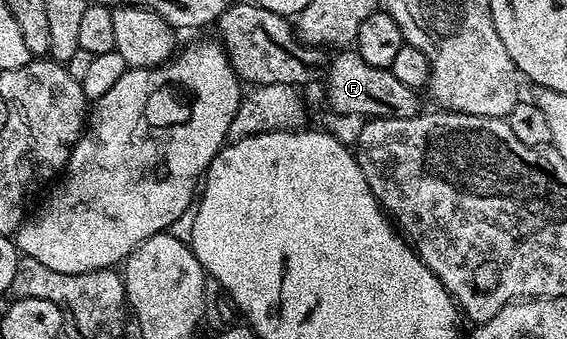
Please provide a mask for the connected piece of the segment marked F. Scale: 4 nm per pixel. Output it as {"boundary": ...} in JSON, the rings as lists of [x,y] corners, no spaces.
{"boundary":[[[341,51],[337,58],[330,60],[327,65],[327,78],[325,93],[329,96],[328,108],[337,113],[351,112],[361,115],[366,119],[375,117],[415,117],[422,112],[423,105],[419,98],[418,90],[407,87],[389,69],[371,67],[371,63],[363,63],[363,59],[356,51]]]}

